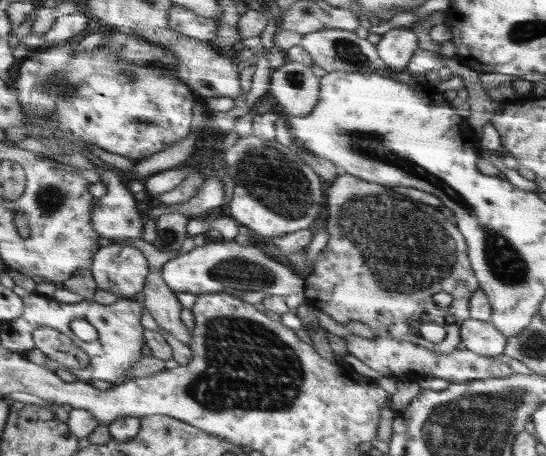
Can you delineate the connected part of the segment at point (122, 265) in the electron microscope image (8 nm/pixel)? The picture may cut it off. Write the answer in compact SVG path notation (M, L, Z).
M125 241L96 249L90 269L98 289L122 299L134 298L142 291L150 271L142 251Z

